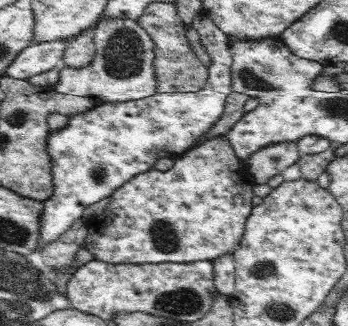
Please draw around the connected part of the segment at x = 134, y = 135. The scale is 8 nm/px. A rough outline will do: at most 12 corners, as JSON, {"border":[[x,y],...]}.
{"border":[[193,18],[203,90],[102,103],[49,136],[37,248],[224,115],[227,36]]}

